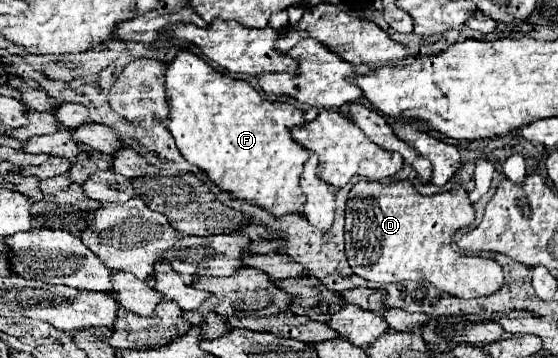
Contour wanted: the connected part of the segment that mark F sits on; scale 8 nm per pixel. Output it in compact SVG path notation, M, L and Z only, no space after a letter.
M179 49L175 59L167 63L165 91L169 105L165 127L175 137L177 149L189 163L203 169L211 181L215 181L221 189L231 191L233 197L259 205L277 217L287 213L303 213L305 195L299 187L299 177L309 151L291 137L291 127L305 123L303 111L287 101L263 99L247 81L215 71L203 57L191 53L189 49Z

